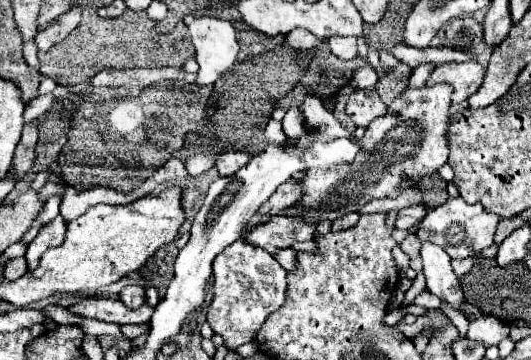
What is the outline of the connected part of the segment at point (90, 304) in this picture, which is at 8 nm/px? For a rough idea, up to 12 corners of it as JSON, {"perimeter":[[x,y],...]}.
{"perimeter":[[93,297],[69,305],[79,317],[127,325],[147,323],[153,307],[131,311],[119,299]]}

